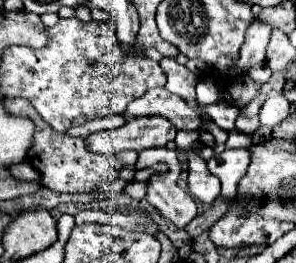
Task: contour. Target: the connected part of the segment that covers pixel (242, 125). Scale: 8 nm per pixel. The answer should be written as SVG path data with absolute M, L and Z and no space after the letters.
M239 108L239 116L235 120L235 128L247 136L253 136L253 132L259 128L259 116L245 116L241 112L243 108Z

